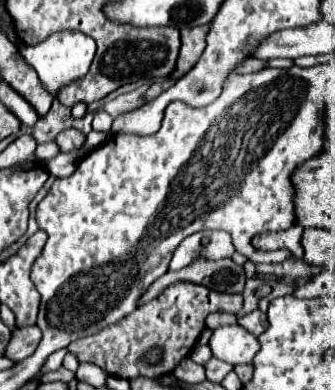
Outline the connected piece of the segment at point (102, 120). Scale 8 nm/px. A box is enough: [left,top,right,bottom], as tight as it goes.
[92,111,112,131]

